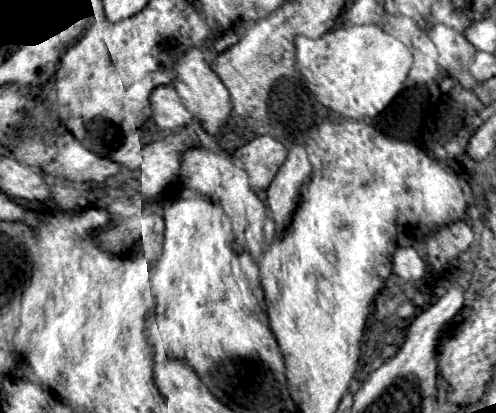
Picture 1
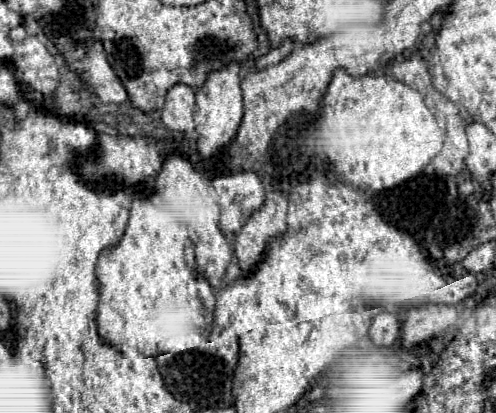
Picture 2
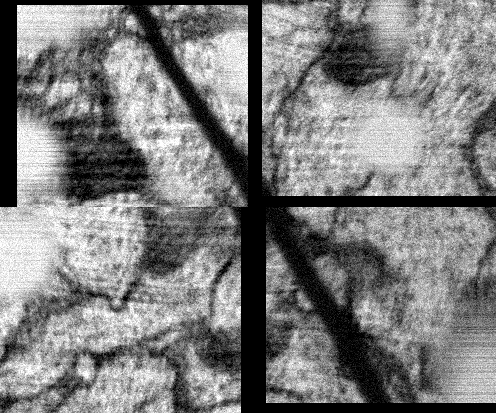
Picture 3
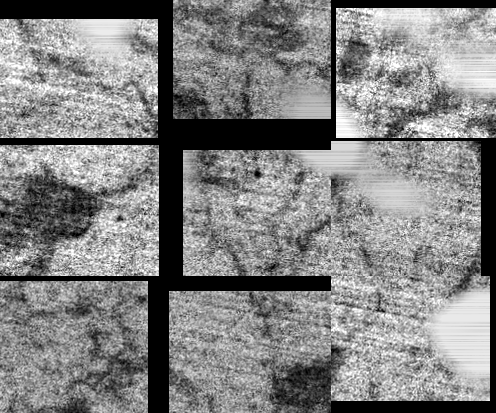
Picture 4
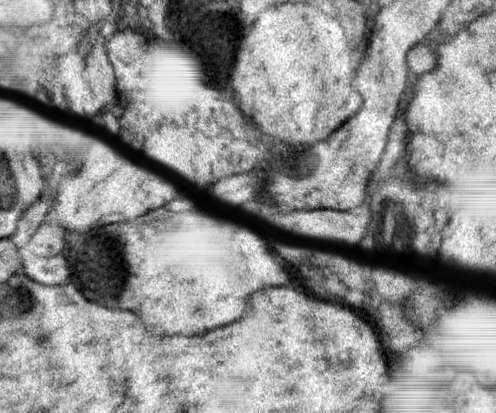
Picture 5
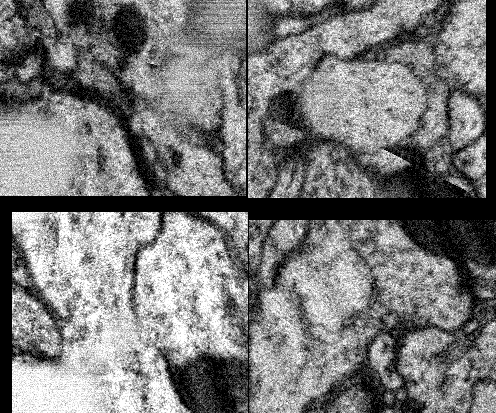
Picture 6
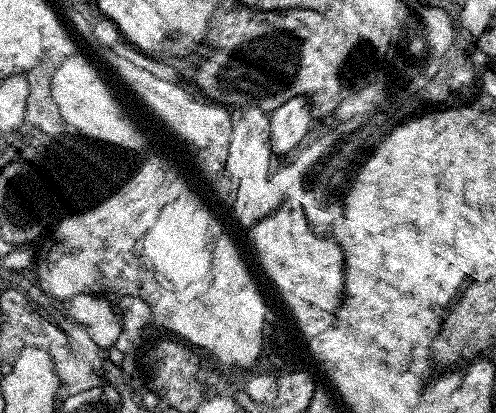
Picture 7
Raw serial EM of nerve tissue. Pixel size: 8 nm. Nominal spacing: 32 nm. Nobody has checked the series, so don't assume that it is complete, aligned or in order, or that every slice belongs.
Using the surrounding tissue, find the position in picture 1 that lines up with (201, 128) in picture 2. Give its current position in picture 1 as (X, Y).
(198, 114)

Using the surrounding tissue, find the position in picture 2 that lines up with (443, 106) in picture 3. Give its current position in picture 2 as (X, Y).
(63, 342)

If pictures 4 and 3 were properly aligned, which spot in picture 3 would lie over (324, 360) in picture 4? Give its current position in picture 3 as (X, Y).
(350, 89)

